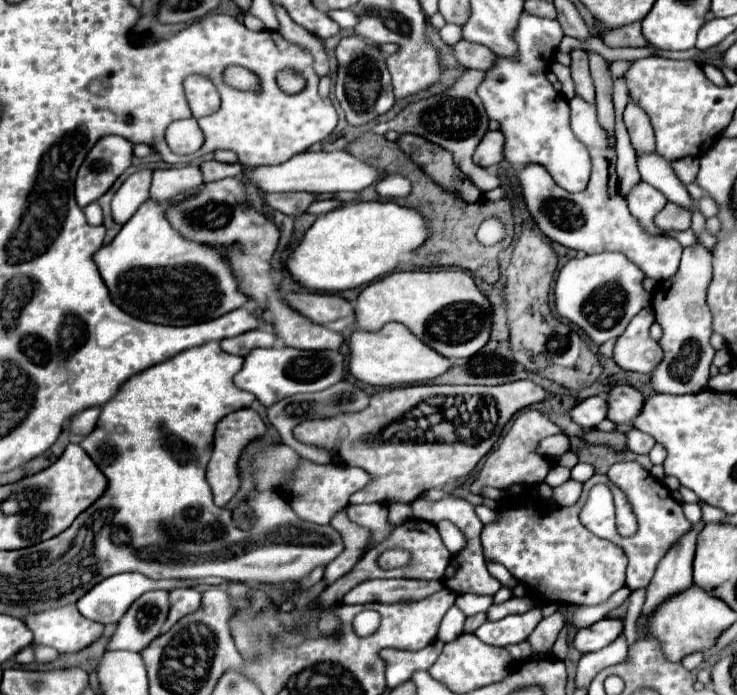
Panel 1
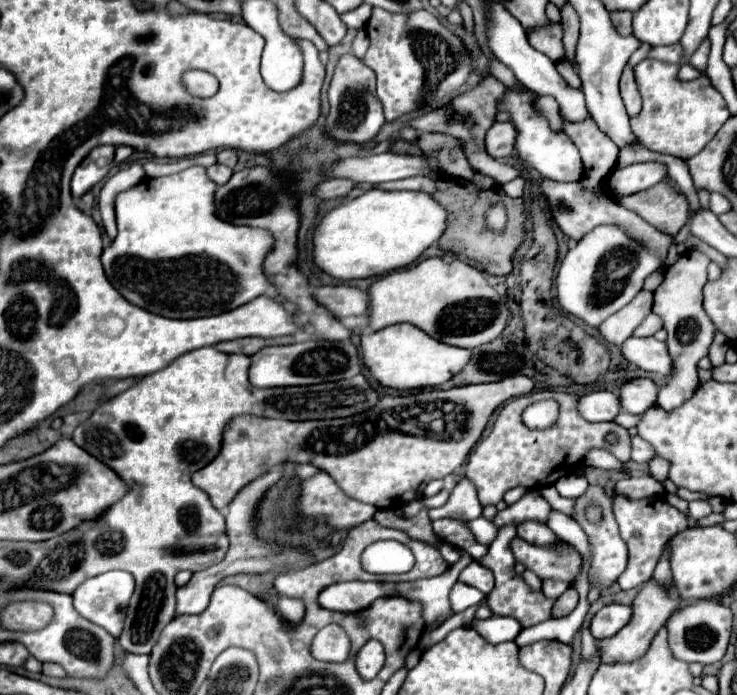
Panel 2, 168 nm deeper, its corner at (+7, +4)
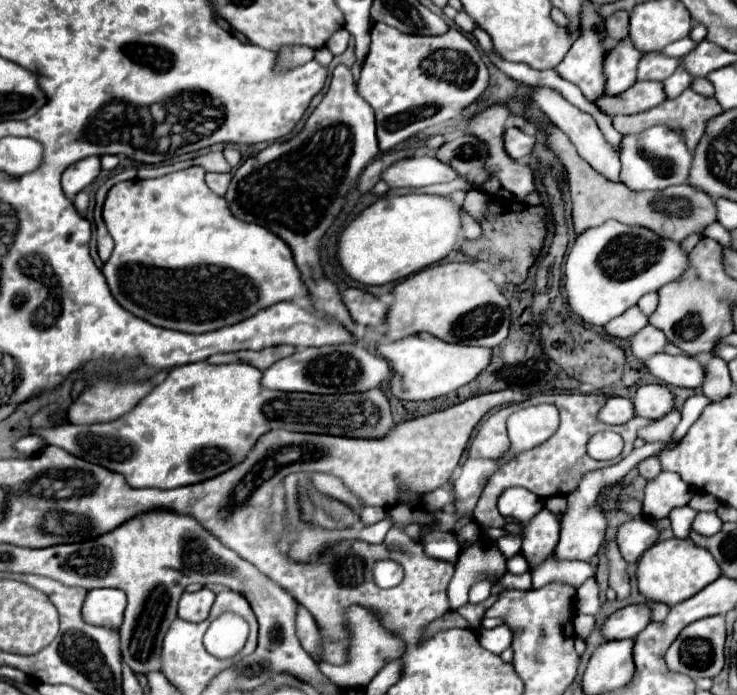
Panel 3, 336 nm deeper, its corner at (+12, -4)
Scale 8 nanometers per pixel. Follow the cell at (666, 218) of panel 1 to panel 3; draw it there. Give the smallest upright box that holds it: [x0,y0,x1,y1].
[526,108,716,242]

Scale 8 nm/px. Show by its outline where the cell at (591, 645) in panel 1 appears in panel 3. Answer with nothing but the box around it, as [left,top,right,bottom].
[604,604,652,640]

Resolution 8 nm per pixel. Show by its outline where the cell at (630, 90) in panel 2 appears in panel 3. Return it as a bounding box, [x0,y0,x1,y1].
[604,38,642,94]

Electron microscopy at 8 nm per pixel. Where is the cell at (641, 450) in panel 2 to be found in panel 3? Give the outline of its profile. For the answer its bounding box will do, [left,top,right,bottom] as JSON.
[638,456,662,480]

